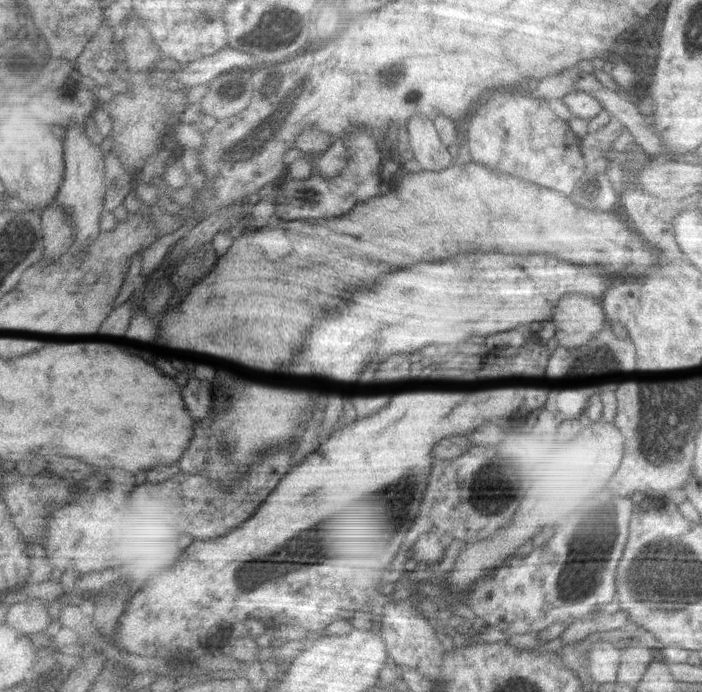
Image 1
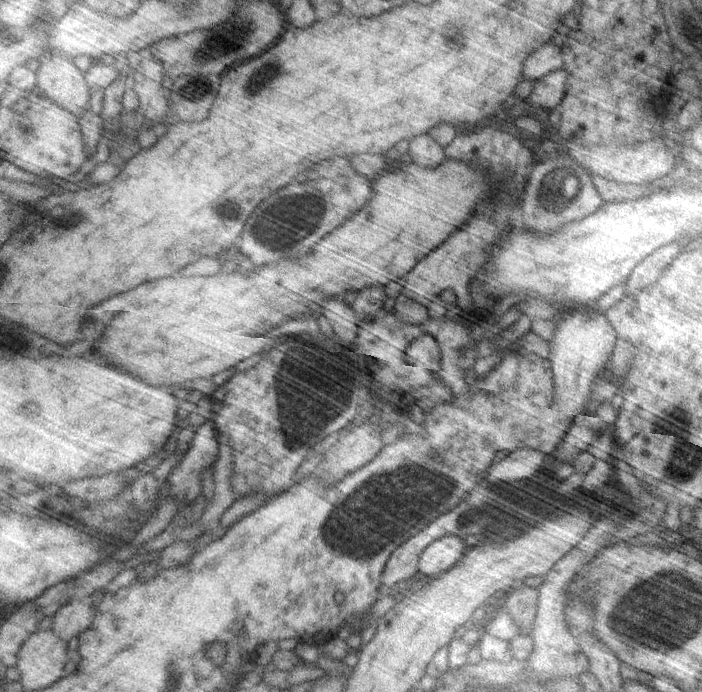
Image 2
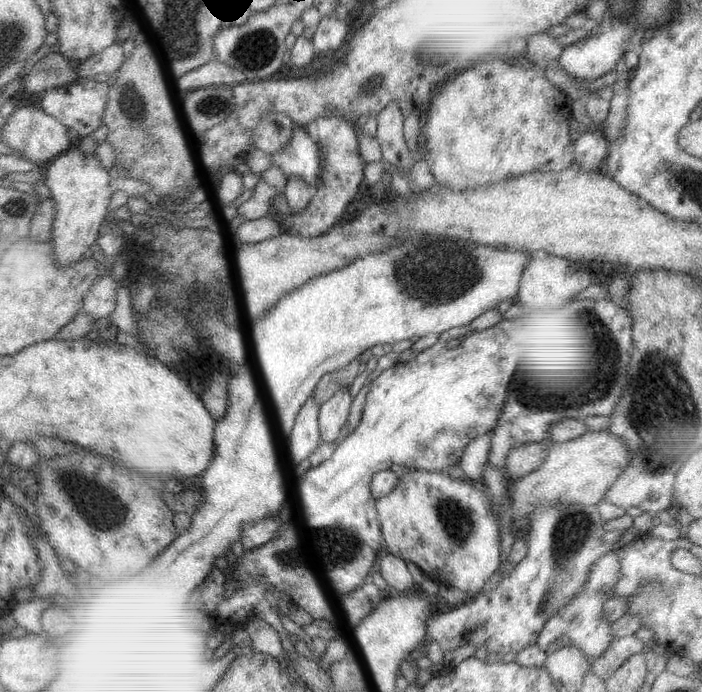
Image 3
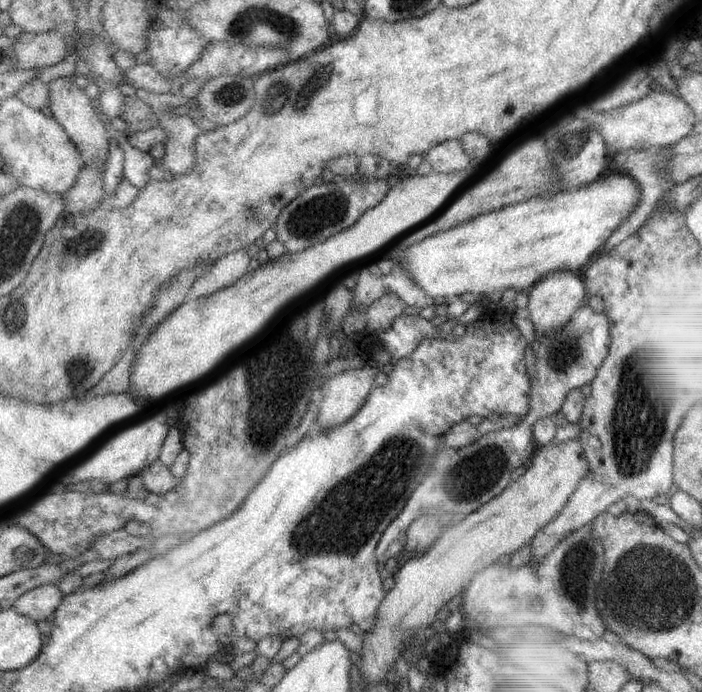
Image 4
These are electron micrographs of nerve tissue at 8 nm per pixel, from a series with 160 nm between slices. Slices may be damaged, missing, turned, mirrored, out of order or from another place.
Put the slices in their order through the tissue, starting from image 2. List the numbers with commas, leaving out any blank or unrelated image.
2, 4, 1, 3

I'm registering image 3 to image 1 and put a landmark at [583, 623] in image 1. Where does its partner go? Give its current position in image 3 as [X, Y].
[568, 636]

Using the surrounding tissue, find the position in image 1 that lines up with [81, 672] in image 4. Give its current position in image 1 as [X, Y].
[86, 681]

